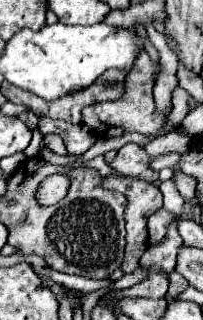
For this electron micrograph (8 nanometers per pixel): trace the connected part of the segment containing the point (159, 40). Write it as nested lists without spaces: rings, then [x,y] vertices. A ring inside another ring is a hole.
[[[149,23],[145,25],[147,35],[153,45],[157,47],[159,55],[161,55],[161,73],[155,81],[155,103],[157,103],[157,113],[165,115],[167,111],[171,111],[171,97],[173,97],[173,89],[177,89],[177,57],[173,55],[173,51],[167,47],[165,37],[159,33],[154,26]]]

